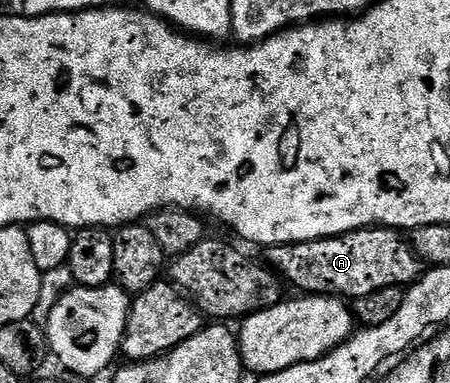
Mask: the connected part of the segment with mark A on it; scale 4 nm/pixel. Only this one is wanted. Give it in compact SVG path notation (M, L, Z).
M374 226L368 230L352 230L339 238L320 238L314 242L292 242L282 246L271 246L264 251L268 269L276 272L286 283L298 286L298 291L309 296L340 296L345 300L362 300L381 289L399 286L408 288L419 277L419 259L406 235L388 226Z

